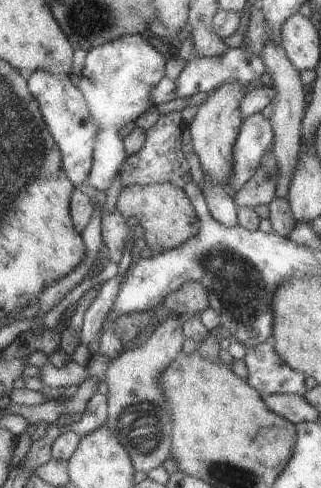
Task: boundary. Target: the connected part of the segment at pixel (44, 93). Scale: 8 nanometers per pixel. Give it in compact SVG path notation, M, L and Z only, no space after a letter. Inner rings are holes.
M32 71L26 74L30 93L38 100L43 118L60 149L63 167L73 185L89 184L93 166L94 144L100 127L90 115L90 109L82 90L72 83L69 74L52 74Z

